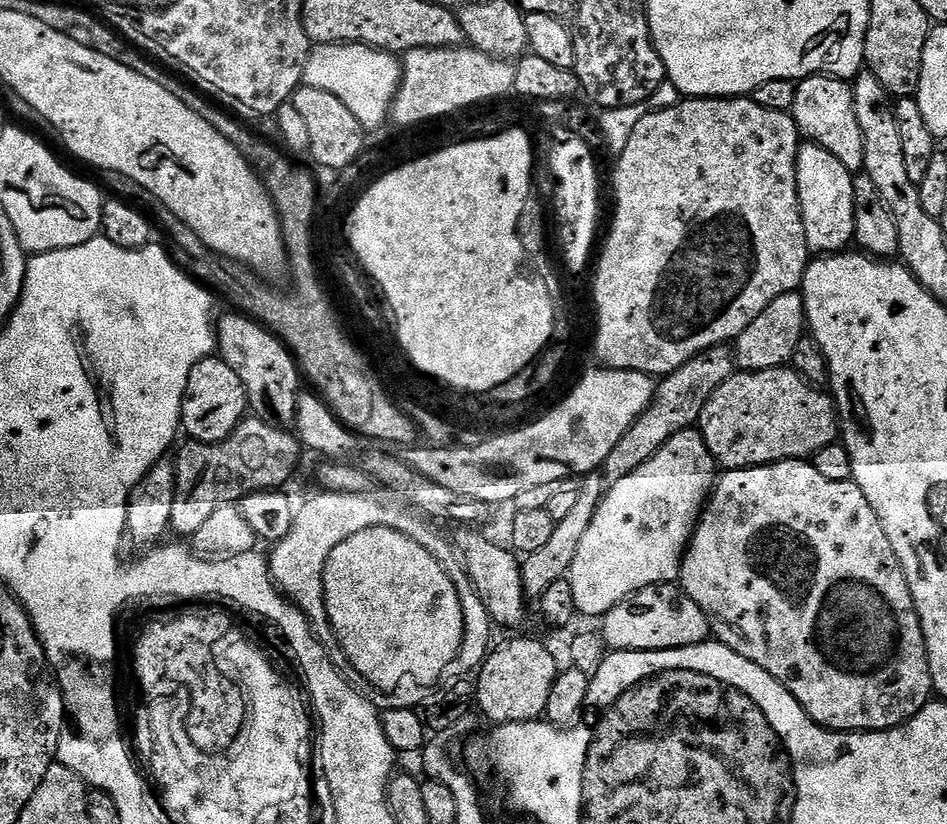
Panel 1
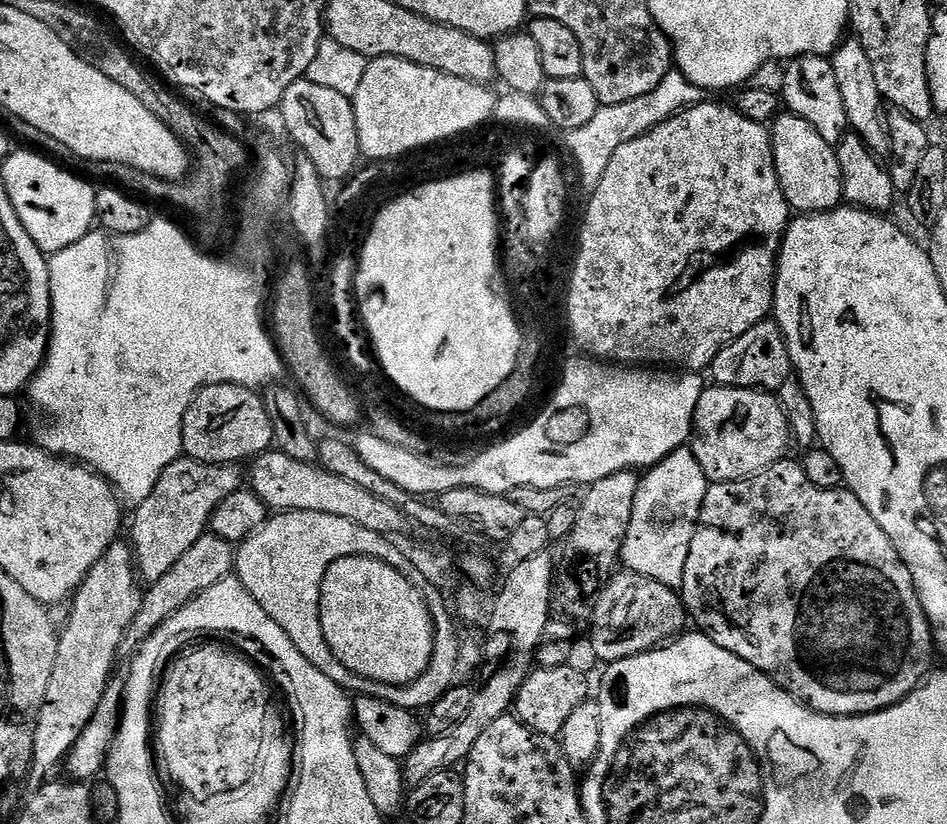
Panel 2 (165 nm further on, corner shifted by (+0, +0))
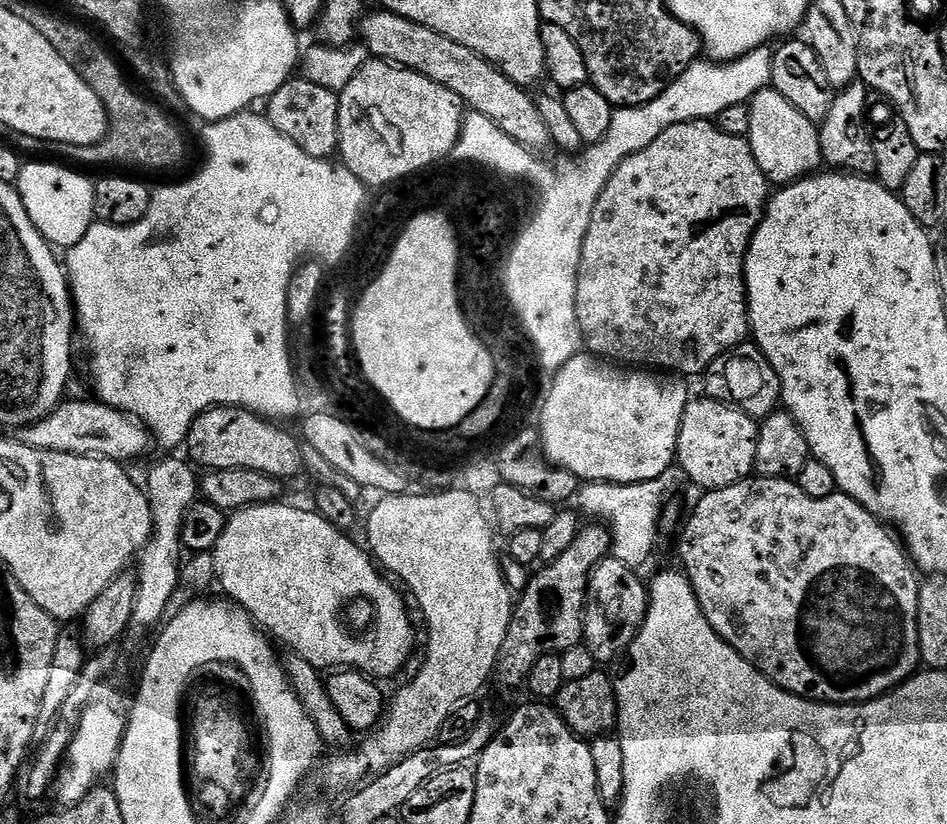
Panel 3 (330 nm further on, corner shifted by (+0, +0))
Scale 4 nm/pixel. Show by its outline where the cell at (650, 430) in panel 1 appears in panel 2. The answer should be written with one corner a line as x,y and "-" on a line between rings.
629,470
610,474
598,482
587,485
584,501
578,504
578,522
563,541
564,557
559,557
554,585
554,604
565,617
576,618
579,612
590,608
588,596
599,597
603,587
612,579
621,563
620,551
626,542
626,530
630,530
630,518
634,514
634,498
638,494
640,476

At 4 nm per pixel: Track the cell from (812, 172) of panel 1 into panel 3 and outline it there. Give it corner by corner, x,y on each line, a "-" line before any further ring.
771,86
754,94
747,105
750,130
746,139
750,150
754,150
754,158
758,158
758,166
762,166
762,174
766,174
769,185
793,184
795,180
813,175
821,167
817,121
806,118
802,110
794,110
794,106
790,106
790,102
786,102
786,98
782,98
782,94
778,94
778,90

